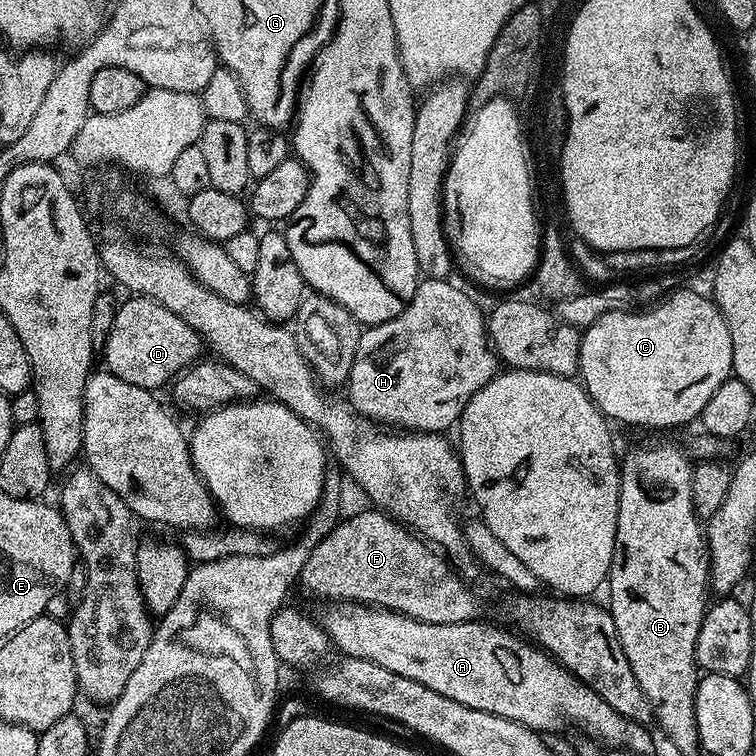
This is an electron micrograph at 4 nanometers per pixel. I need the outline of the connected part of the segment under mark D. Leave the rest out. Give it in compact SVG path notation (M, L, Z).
M133 295L132 300L121 303L114 314L114 326L102 349L103 367L113 372L122 382L157 390L171 385L180 373L185 372L191 364L201 359L206 345L200 333L190 330L178 314L170 314L166 306L147 300L145 296Z

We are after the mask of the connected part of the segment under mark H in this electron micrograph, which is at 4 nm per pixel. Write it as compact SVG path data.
M421 279L420 285L416 287L414 298L404 307L402 314L398 314L381 324L373 324L365 327L361 331L357 354L354 355L353 366L346 381L346 389L348 388L348 392L346 391L347 399L361 416L373 422L379 422L381 425L391 426L396 430L439 432L444 434L449 431L447 428L451 424L453 427L459 421L460 415L464 413L466 406L470 402L470 398L474 394L478 394L478 390L482 390L482 386L486 386L486 382L490 382L496 376L498 371L498 357L488 342L485 313L483 311L480 313L479 306L462 289L455 288L454 285L448 283L452 282L449 282L447 279Z

